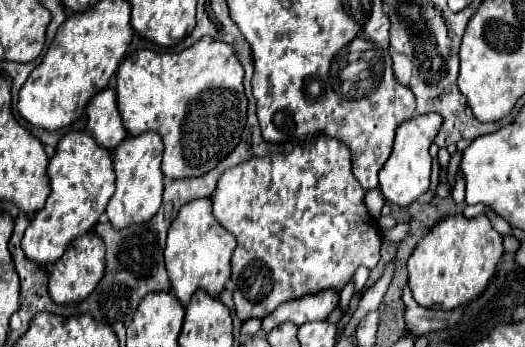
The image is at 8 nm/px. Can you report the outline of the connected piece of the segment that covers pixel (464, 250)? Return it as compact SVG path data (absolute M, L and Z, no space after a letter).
M448 216L434 224L408 258L408 286L424 308L454 310L482 294L502 256L502 236L486 216Z

